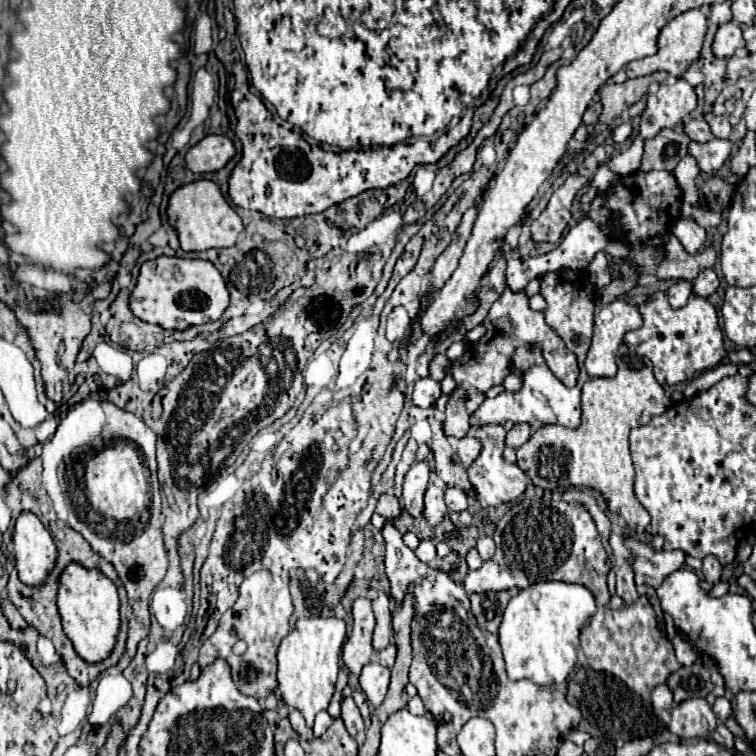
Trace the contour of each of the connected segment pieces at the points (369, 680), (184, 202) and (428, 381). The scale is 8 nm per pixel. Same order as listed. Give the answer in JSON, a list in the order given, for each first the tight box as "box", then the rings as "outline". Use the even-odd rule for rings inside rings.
[{"box":[359,662,389,706],"outline":[[[369,662],[363,666],[359,674],[359,684],[373,706],[379,706],[389,688],[389,668],[381,666],[379,662]]]},{"box":[167,180,243,250],"outline":[[[195,180],[191,184],[179,186],[171,196],[167,204],[167,218],[169,224],[177,230],[179,242],[183,250],[209,250],[209,248],[225,248],[233,246],[237,242],[239,232],[243,230],[243,222],[239,214],[227,204],[223,198],[219,186],[211,180]]]},{"box":[411,378,441,408],"outline":[[[419,378],[415,382],[415,388],[413,388],[413,394],[411,394],[411,400],[413,404],[421,406],[421,408],[429,408],[435,404],[435,400],[441,396],[441,388],[439,388],[439,382],[435,382],[433,378]]]}]

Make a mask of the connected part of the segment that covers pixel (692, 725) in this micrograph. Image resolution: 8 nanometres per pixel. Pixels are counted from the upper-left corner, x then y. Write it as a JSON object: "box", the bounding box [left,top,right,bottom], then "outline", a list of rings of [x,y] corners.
{"box":[669,698,717,738],"outline":[[[689,698],[671,710],[669,732],[679,738],[707,738],[717,726],[717,716],[705,698]]]}

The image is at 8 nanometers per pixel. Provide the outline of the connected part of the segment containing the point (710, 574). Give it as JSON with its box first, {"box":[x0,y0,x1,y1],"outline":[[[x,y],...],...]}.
{"box":[701,556,721,584],"outline":[[[705,556],[703,558],[703,568],[701,568],[701,572],[703,572],[703,576],[705,576],[705,580],[707,582],[711,582],[711,584],[717,584],[719,582],[719,576],[721,576],[721,564],[719,564],[719,560],[715,558],[715,556]]]}

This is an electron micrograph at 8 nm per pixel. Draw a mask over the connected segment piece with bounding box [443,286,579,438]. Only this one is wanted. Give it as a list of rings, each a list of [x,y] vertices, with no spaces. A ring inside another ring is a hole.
[[[505,286],[505,290],[501,292],[501,296],[493,302],[487,318],[483,320],[485,326],[485,336],[481,336],[477,342],[467,344],[467,350],[461,358],[451,360],[451,364],[447,366],[445,372],[449,372],[457,386],[449,396],[447,402],[447,410],[445,410],[445,422],[443,422],[443,430],[447,436],[455,436],[455,438],[463,438],[469,434],[471,426],[469,426],[469,416],[479,408],[479,404],[485,400],[485,392],[491,386],[497,386],[503,382],[505,376],[511,374],[511,358],[513,352],[519,346],[527,346],[529,350],[541,350],[543,358],[547,362],[547,366],[551,368],[551,372],[565,384],[565,386],[575,386],[577,384],[577,376],[579,376],[579,368],[577,368],[577,358],[573,352],[567,350],[565,342],[555,334],[555,330],[551,330],[551,326],[547,326],[543,312],[535,312],[529,308],[529,296],[525,294],[525,290],[521,292],[513,292],[511,288]]]

